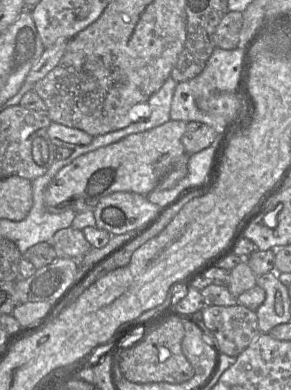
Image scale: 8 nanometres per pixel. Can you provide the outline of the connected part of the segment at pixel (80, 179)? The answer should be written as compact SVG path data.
M172 120L150 130L128 135L118 142L85 153L61 168L44 193L46 209L58 213L72 209L76 213L92 211L105 196L115 192L133 192L146 196L185 154L181 138L187 123Z

